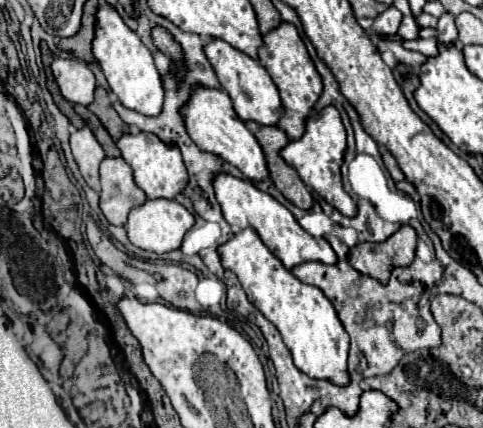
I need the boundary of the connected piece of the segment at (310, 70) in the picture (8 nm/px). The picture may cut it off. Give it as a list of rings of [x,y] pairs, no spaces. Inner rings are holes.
[[[281,23],[277,29],[271,29],[267,35],[263,35],[263,45],[259,47],[259,63],[267,69],[269,77],[279,89],[281,95],[281,105],[283,105],[283,115],[277,123],[279,129],[287,133],[289,139],[301,137],[305,131],[305,117],[313,109],[317,97],[321,95],[321,77],[305,49],[305,43],[301,41],[295,25],[291,23]]]

